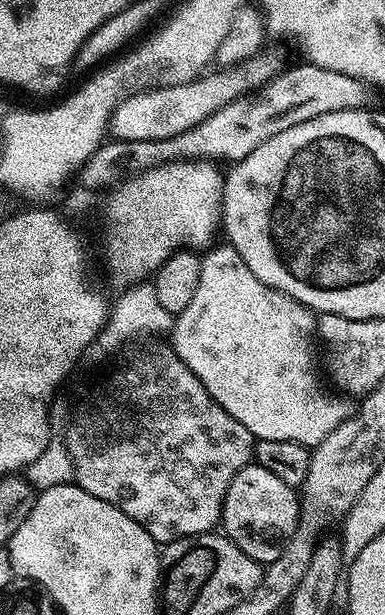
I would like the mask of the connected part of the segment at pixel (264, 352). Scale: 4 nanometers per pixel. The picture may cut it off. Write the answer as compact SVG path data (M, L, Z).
M229 244L221 245L222 246L216 247L215 250L207 249L205 251L207 254L203 253L201 255L202 267L200 268L200 284L196 287L192 304L188 304L188 308L184 308L184 312L177 315L174 319L172 331L174 351L178 353L180 360L184 360L184 364L188 364L188 368L192 368L192 372L202 381L204 388L208 388L208 392L211 396L214 397L232 417L236 420L240 420L240 424L244 424L244 428L248 428L248 432L252 432L255 439L296 440L305 446L311 448L316 447L328 436L328 432L335 430L345 418L350 417L350 415L354 413L356 406L349 397L343 396L333 389L330 389L331 391L325 390L325 388L318 383L317 376L314 375L314 342L316 346L315 311L308 309L304 304L300 304L292 296L288 296L284 292L280 292L276 288L272 288L268 284L256 280L256 276L252 276L252 271L249 270L248 264L244 264L244 260L240 260L240 252L236 252L236 248L232 248Z

